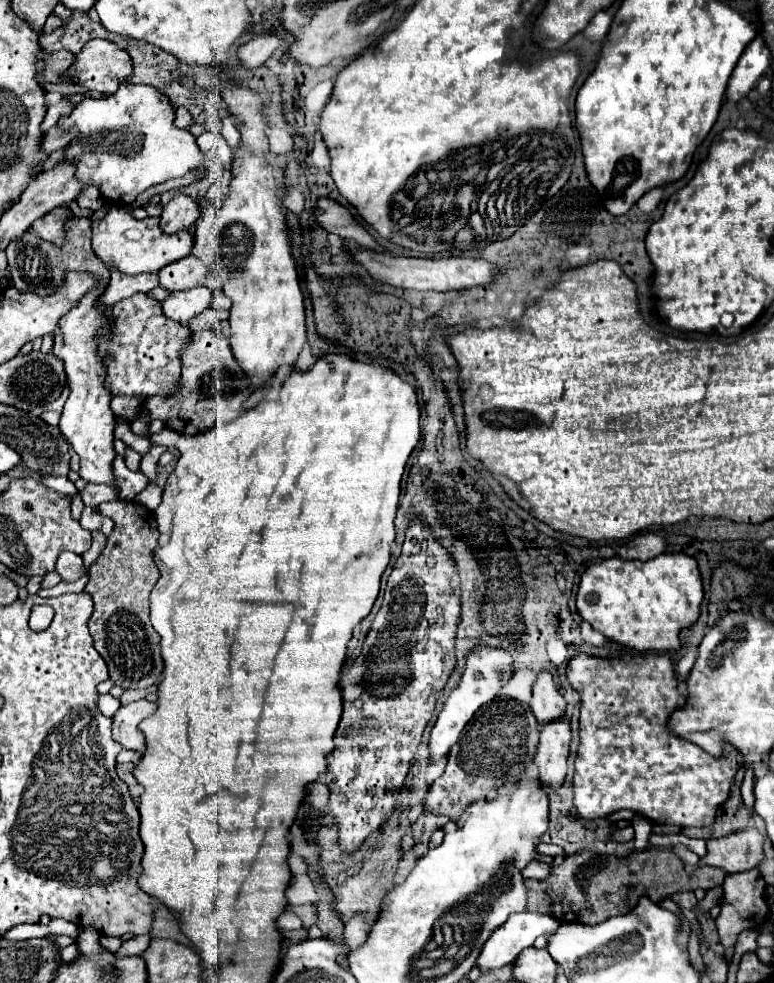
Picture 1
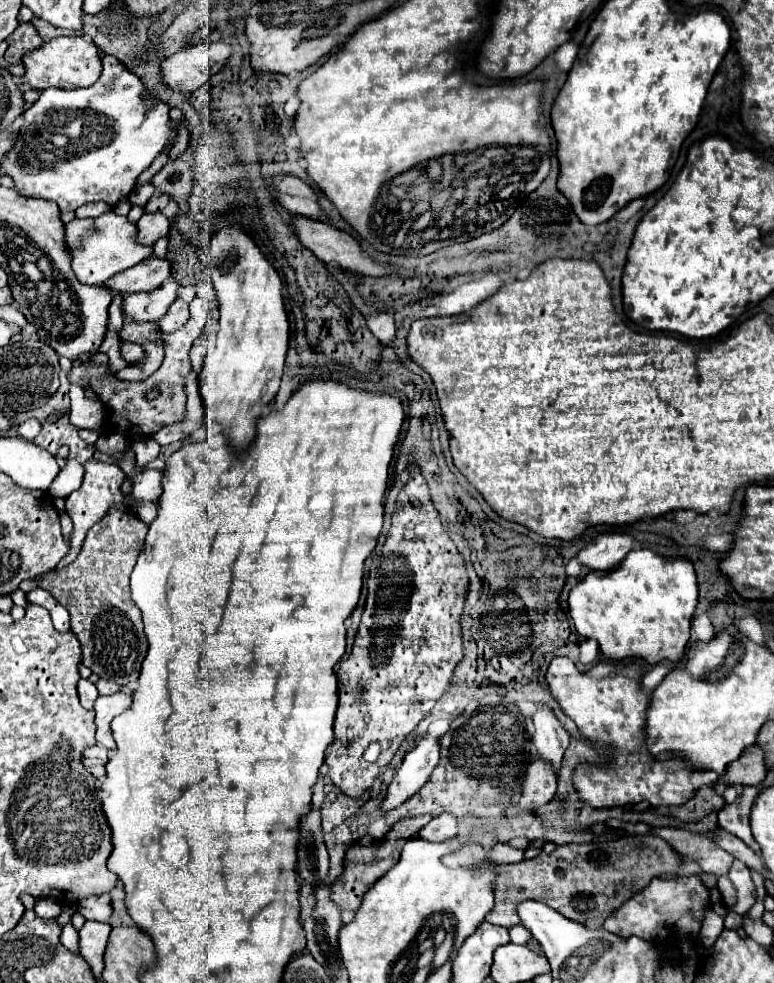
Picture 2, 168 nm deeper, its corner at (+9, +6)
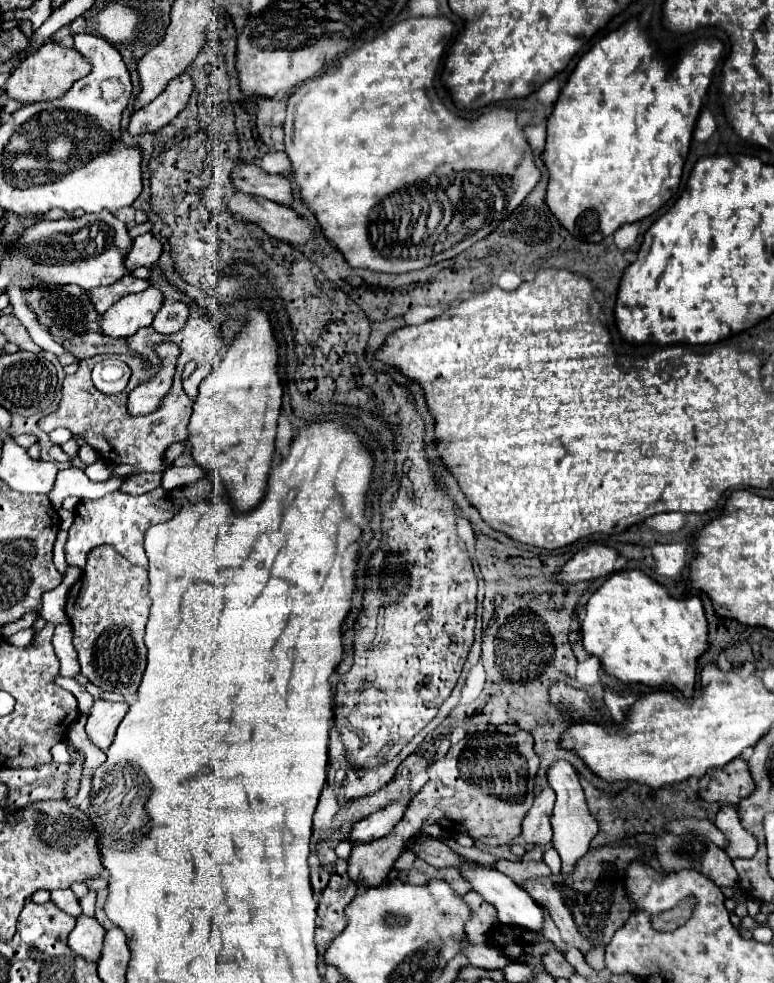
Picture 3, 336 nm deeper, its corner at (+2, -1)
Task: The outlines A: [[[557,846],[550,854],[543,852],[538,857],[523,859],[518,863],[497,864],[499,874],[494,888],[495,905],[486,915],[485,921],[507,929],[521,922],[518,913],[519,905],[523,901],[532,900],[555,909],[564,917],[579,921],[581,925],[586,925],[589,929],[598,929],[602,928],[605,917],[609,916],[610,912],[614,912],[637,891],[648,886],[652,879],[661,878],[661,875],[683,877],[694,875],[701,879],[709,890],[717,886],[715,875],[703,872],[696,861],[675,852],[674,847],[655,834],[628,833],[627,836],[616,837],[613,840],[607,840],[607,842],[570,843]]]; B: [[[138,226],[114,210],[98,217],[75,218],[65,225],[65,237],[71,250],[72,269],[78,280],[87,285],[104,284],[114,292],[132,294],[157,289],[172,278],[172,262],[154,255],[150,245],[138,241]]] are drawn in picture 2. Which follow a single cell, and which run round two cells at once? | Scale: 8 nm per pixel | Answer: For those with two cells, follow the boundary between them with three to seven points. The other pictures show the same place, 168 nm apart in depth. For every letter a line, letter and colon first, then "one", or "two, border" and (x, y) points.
A: one
B: two, border (153, 256), (140, 260), (108, 278), (103, 283)

